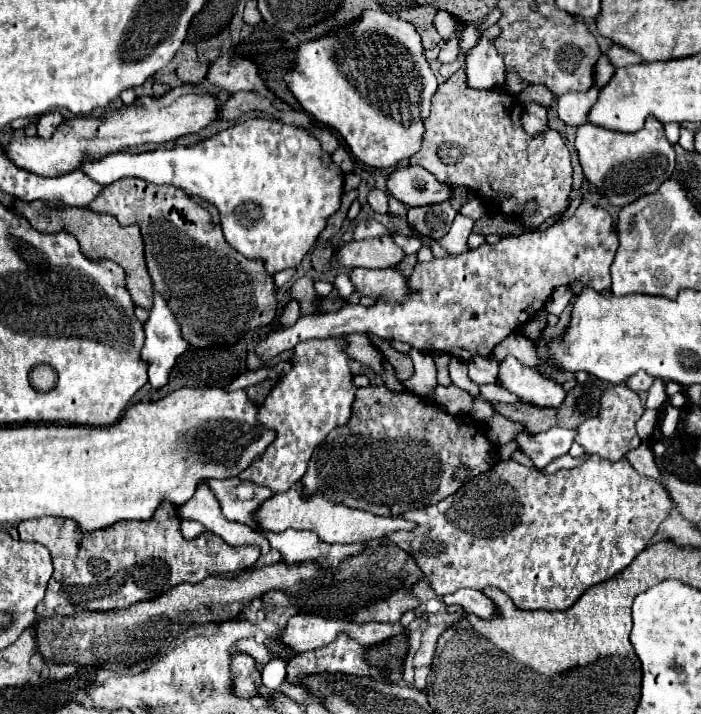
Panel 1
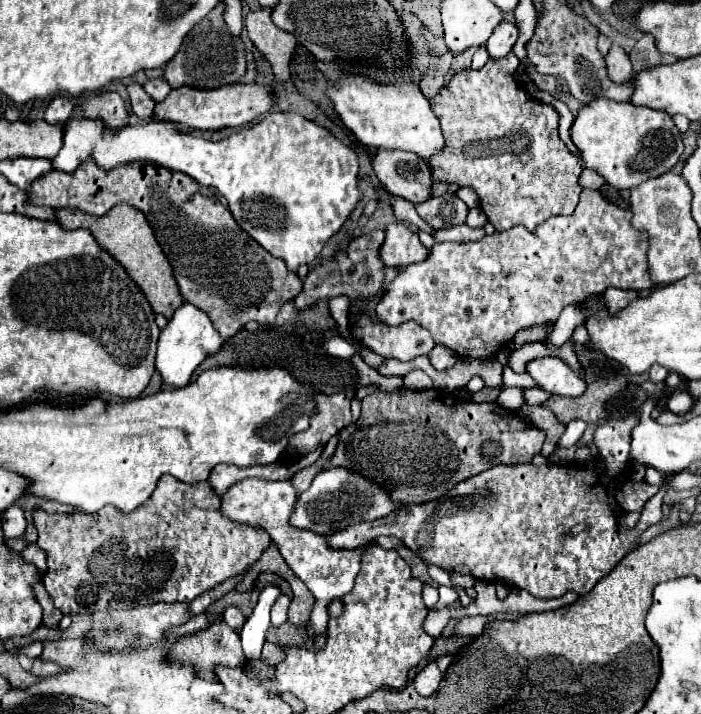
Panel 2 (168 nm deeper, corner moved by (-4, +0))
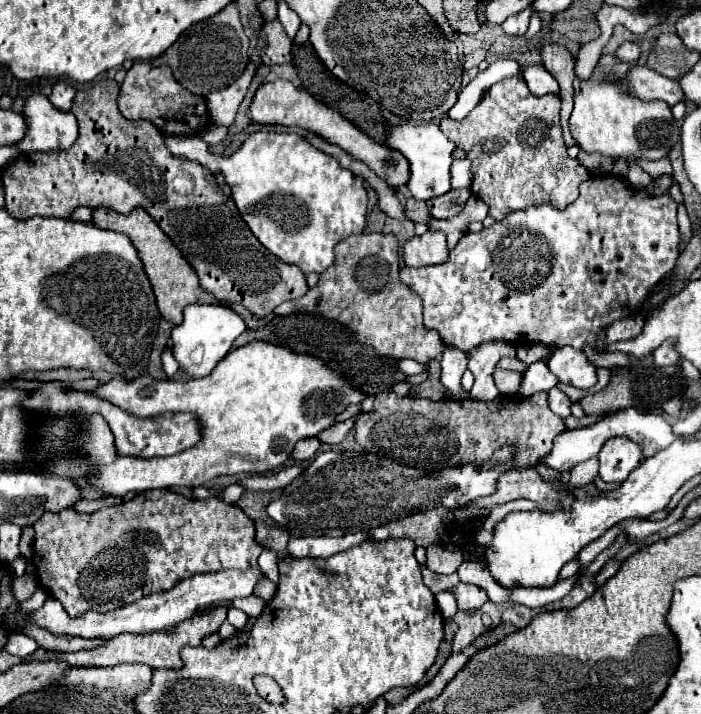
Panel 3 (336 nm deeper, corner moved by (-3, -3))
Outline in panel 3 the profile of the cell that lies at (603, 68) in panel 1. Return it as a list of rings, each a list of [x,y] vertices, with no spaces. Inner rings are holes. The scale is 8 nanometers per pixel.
[[[623,42],[617,52],[615,52],[619,62],[637,62],[641,56],[641,46],[639,42]]]

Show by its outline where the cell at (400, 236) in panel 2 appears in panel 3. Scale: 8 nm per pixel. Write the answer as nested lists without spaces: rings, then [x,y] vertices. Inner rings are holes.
[[[427,230],[423,236],[413,236],[403,246],[403,258],[405,264],[413,268],[447,262],[449,248],[445,234],[439,230]]]

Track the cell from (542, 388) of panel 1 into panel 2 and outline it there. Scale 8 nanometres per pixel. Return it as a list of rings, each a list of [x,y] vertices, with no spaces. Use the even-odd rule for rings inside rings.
[[[540,357],[526,363],[526,373],[540,385],[542,391],[558,397],[578,397],[586,385],[582,375],[574,373],[562,359]]]

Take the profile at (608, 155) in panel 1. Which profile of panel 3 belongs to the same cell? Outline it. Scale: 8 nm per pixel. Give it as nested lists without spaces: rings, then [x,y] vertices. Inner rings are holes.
[[[583,80],[575,94],[575,108],[571,114],[571,134],[585,152],[601,152],[605,156],[635,154],[647,160],[659,160],[669,154],[679,140],[679,124],[671,108],[663,102],[643,102],[623,90],[617,82]]]

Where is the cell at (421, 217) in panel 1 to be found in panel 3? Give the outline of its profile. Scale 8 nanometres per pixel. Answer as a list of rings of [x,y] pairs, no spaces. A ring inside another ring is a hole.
[[[459,188],[459,190],[449,190],[447,194],[439,196],[439,198],[431,198],[427,202],[431,214],[437,218],[437,220],[443,220],[443,218],[453,218],[457,216],[463,208],[465,208],[465,202],[469,200],[471,196],[471,190],[469,188]]]

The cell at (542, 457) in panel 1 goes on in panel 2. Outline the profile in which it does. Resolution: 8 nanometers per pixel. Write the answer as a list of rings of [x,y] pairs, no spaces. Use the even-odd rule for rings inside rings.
[[[570,421],[570,423],[566,425],[564,435],[558,439],[556,447],[564,447],[564,449],[574,447],[574,445],[582,439],[584,431],[586,431],[586,423],[584,423],[584,421]]]

